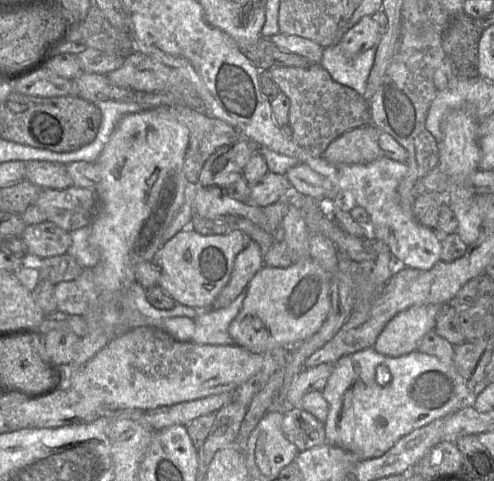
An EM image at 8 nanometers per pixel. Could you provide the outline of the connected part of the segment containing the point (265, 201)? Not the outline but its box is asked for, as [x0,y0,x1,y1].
[248,172,292,208]

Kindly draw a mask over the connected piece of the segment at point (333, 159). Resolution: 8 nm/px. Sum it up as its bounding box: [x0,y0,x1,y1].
[323,124,382,164]

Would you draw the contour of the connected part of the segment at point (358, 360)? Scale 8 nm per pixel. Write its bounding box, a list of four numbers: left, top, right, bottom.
[321,347,475,459]

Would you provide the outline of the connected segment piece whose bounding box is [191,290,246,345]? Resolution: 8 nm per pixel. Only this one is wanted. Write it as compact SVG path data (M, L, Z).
M243 290L227 307L200 311L195 322L191 341L204 345L235 345L228 333L230 323L242 308L246 292Z

